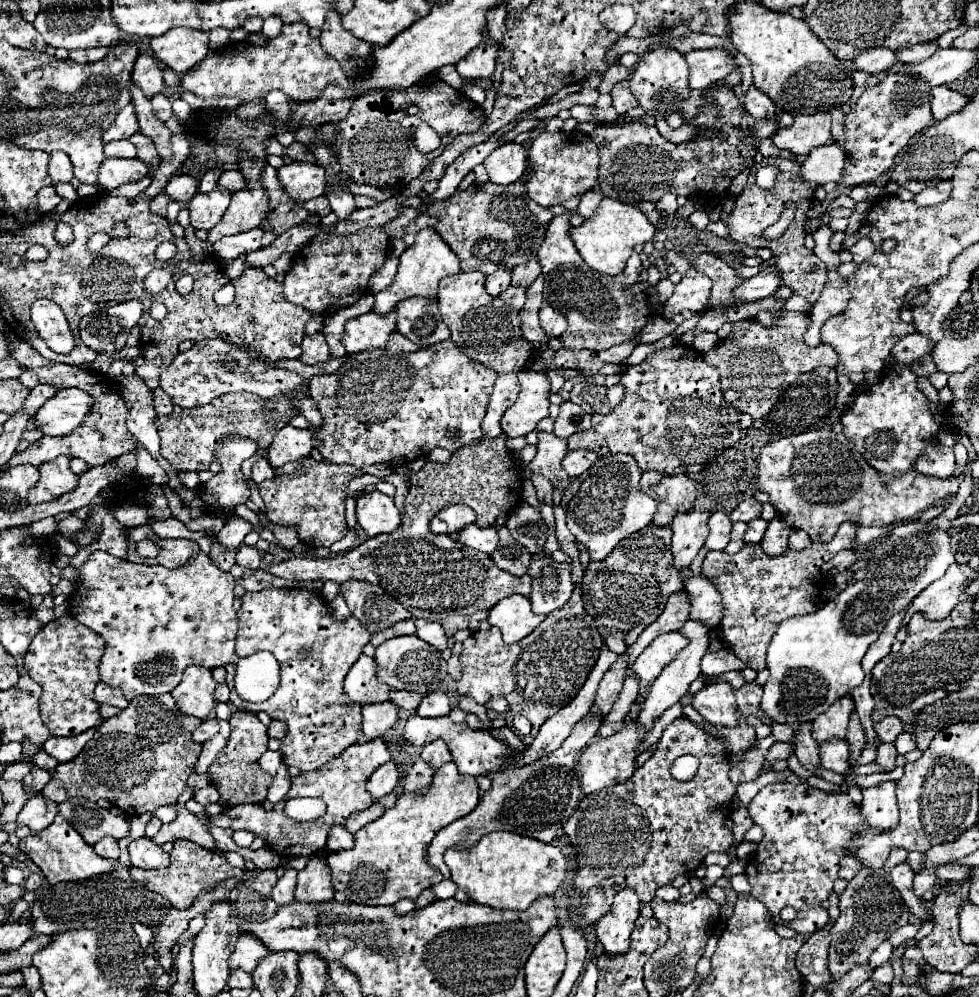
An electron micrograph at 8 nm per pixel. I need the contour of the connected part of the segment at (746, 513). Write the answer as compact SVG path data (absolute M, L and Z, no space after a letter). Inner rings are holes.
M748 498L734 508L734 512L730 514L730 520L732 522L750 522L750 520L758 518L760 514L762 514L762 504L756 498Z

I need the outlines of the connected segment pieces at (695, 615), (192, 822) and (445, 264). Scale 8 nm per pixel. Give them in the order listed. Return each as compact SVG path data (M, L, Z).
M682 568L680 578L684 580L684 588L690 594L690 602L692 602L690 618L702 620L708 628L716 628L722 618L720 592L712 586L712 582L706 576L694 574L690 568Z
M182 794L178 798L174 822L164 824L152 840L156 844L166 844L166 842L176 842L176 840L192 840L192 842L196 842L204 848L214 848L216 852L220 852L214 838L212 838L212 834L210 834L210 830L208 830L208 826L186 808L186 802L190 798L192 796L186 796L186 794Z
M424 228L418 232L416 240L412 246L408 246L402 256L400 256L400 262L398 262L398 272L394 276L394 282L374 294L376 302L374 302L374 312L378 314L388 314L396 308L396 304L404 298L412 298L412 296L428 296L428 298L434 298L438 294L438 282L448 276L448 274L458 274L460 272L460 264L458 264L458 258L456 254L444 244L444 240L438 236L438 232L434 228Z

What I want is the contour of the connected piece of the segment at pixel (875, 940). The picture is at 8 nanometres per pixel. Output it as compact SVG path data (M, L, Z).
M862 868L846 886L840 896L840 918L830 928L832 944L828 950L828 968L838 980L856 964L866 964L870 954L900 926L908 924L910 910L906 908L900 892L892 888L884 870Z

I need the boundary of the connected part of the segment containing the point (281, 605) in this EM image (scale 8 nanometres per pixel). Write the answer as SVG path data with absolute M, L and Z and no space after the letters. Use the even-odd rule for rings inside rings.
M300 588L246 592L242 596L242 608L238 610L236 656L242 658L258 650L270 650L280 662L282 682L276 694L266 702L244 702L234 690L234 664L228 664L226 684L230 688L230 704L248 712L264 710L270 718L286 722L288 734L280 746L286 766L300 770L320 768L362 738L360 704L352 704L348 696L344 696L342 682L368 640L370 632L366 632L356 618L344 622L334 620L318 592Z

